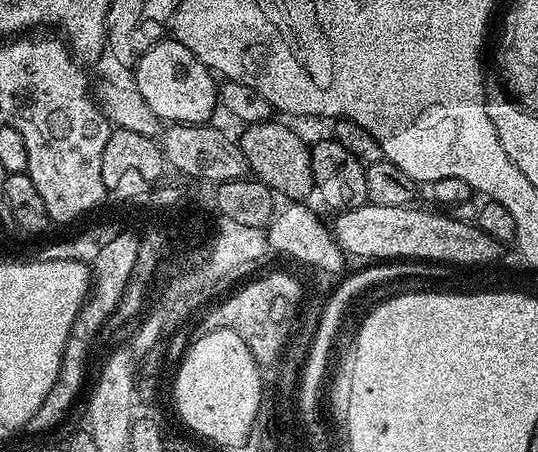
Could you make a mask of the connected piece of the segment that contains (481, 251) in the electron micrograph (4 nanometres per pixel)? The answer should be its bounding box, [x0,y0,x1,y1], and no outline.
[330,204,502,265]

